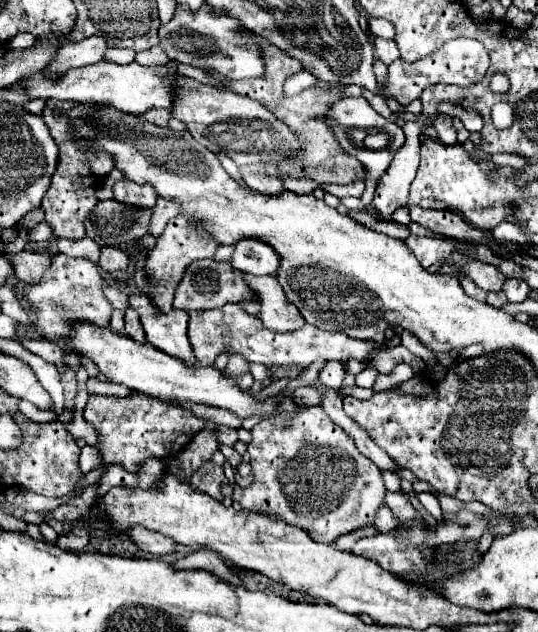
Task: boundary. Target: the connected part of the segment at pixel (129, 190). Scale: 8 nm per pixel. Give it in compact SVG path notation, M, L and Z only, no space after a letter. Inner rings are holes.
M119 180L113 186L113 198L123 204L153 208L157 194L155 188L151 188L151 184L135 184L133 180Z

